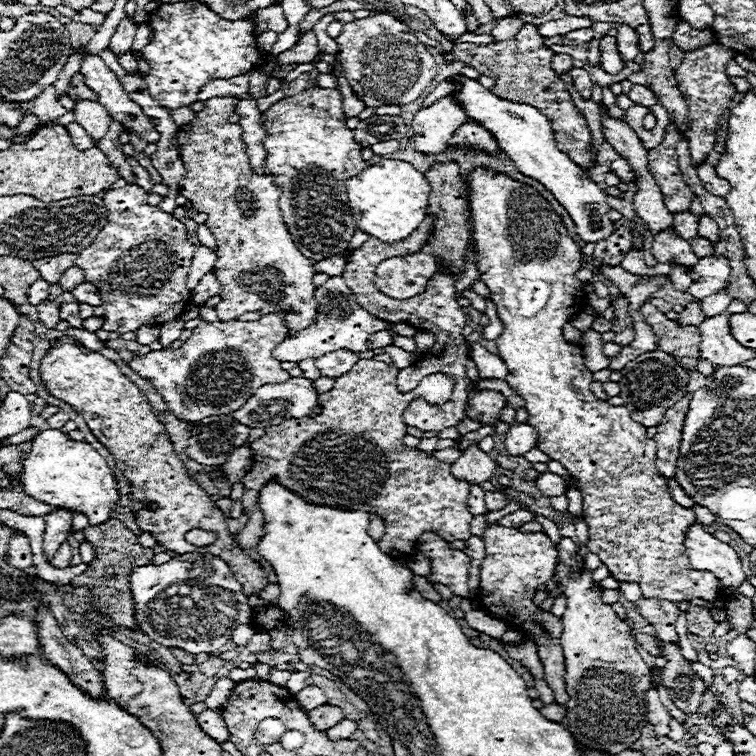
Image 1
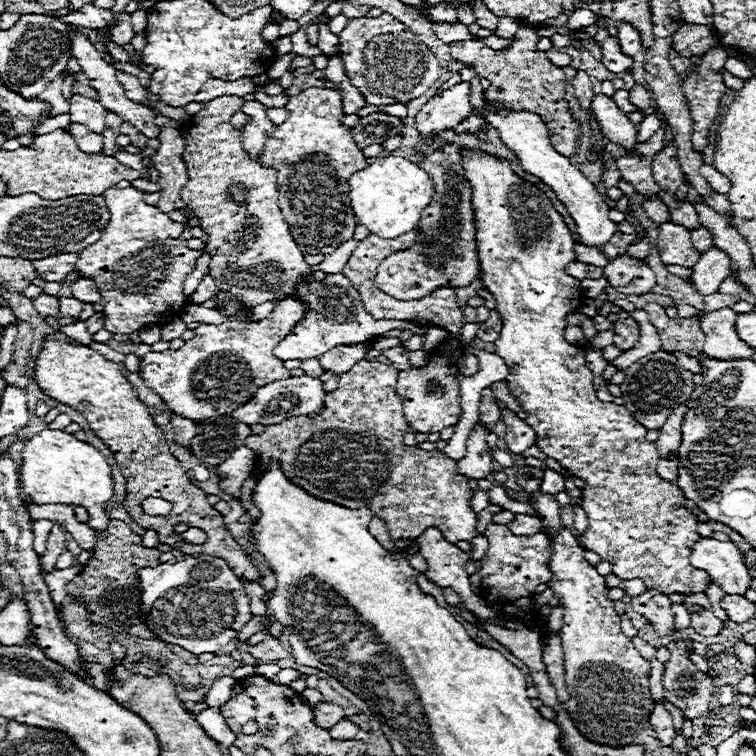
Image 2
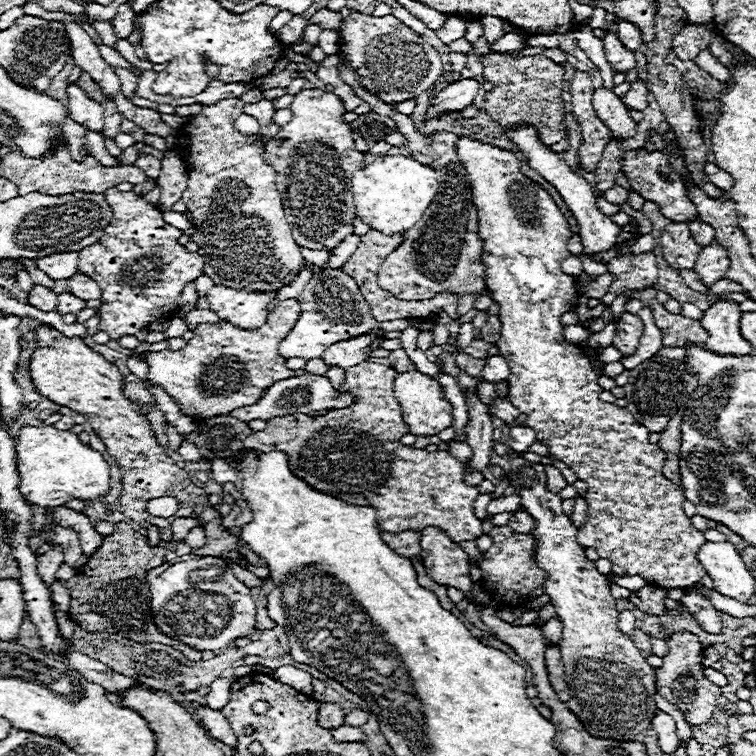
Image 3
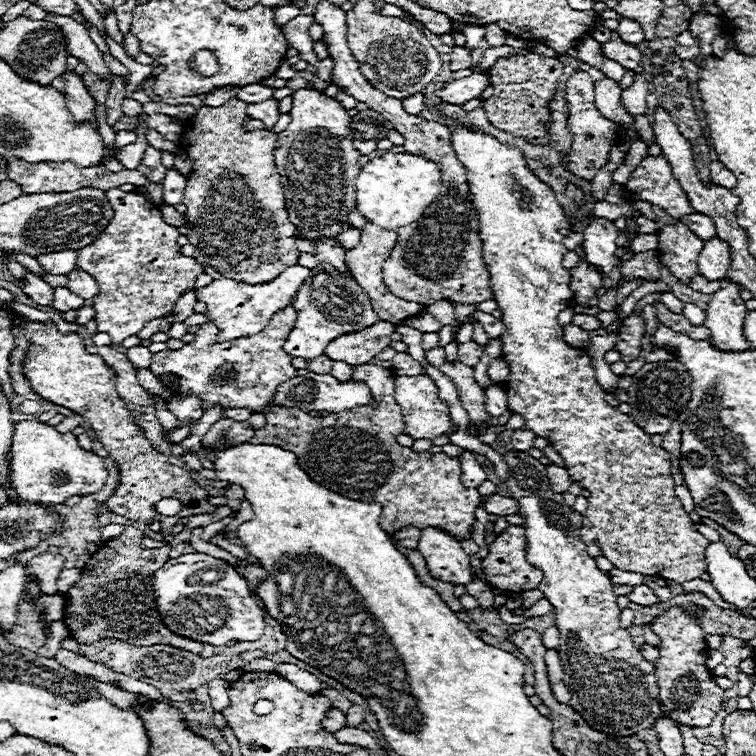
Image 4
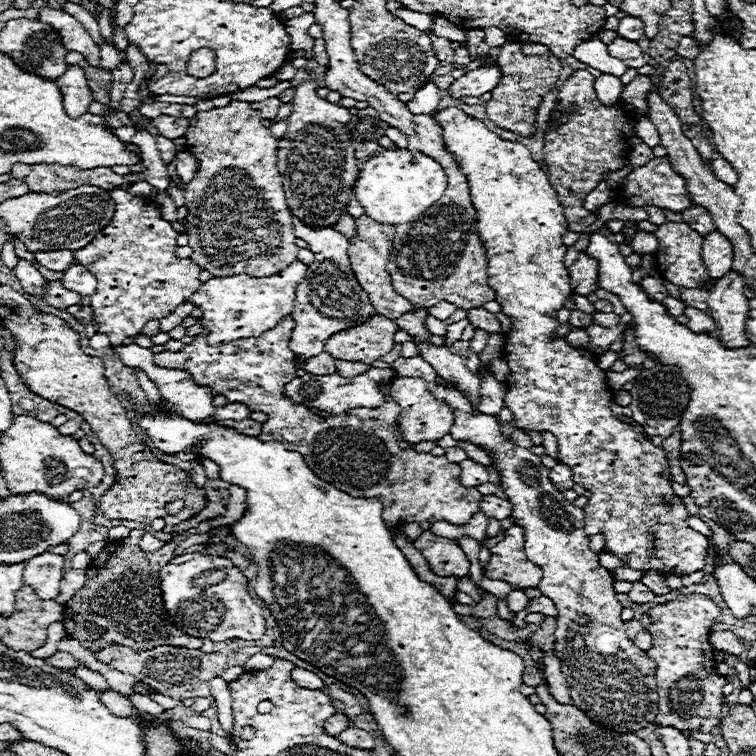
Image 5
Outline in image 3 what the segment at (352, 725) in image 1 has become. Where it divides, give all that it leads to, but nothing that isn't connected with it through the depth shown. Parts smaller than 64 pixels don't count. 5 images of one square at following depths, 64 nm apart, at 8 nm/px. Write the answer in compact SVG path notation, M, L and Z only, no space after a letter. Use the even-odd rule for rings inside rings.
M338 726L332 730L332 736L338 740L338 742L364 742L366 740L366 734L362 732L362 728L356 728L356 726Z

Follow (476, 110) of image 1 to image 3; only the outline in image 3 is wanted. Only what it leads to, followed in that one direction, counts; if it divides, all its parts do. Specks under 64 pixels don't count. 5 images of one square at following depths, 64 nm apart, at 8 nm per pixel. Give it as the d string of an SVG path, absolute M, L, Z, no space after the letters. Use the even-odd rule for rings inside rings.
M528 126L528 128L512 128L512 130L506 130L506 132L508 132L510 140L516 142L516 144L522 148L522 152L528 156L528 164L530 164L536 172L540 172L546 180L550 180L550 184L554 184L554 186L558 188L560 196L562 196L564 202L570 206L572 214L578 218L578 228L580 228L578 234L582 236L584 252L592 256L592 254L606 252L606 250L614 248L616 238L618 238L618 234L620 234L620 226L616 226L608 216L604 216L604 214L598 212L598 208L596 208L598 196L594 194L592 186L590 186L584 178L580 178L576 172L572 172L566 162L558 160L558 156L556 156L552 150L548 150L548 146L544 146L544 144L538 140L538 134L536 134L534 126Z

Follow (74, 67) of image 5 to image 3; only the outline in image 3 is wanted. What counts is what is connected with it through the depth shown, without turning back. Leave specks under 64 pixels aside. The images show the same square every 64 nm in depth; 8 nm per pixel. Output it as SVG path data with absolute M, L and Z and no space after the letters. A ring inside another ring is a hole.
M68 84L68 112L74 122L80 122L82 126L88 126L92 132L100 132L104 128L104 108L102 104L94 102L86 96L86 92L76 84Z

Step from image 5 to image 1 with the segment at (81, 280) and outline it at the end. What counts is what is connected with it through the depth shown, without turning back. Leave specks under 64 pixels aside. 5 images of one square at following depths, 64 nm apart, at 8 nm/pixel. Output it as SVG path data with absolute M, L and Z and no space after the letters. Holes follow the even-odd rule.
M82 282L80 286L76 286L76 290L72 290L72 294L74 294L76 302L80 302L80 304L90 304L90 306L102 304L100 292L92 282Z

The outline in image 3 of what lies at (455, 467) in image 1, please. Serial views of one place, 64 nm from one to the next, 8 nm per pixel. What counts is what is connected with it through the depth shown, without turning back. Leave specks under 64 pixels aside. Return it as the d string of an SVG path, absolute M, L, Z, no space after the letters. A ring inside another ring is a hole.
M476 392L464 394L464 400L466 400L468 412L470 412L470 422L466 426L466 438L468 438L468 446L474 452L474 456L470 460L470 468L484 472L490 466L490 454L494 448L492 416L488 414L486 404L482 404L482 400Z

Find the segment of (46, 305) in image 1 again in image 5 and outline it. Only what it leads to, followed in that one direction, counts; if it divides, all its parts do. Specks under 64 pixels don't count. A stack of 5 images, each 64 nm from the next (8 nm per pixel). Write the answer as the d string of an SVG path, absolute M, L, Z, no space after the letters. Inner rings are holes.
M18 258L18 264L14 266L14 274L18 276L22 288L24 288L28 294L32 294L32 296L36 296L36 298L42 298L42 294L44 294L44 278L42 278L42 274L36 270L36 266L32 266L32 264L30 264L28 260L24 260L24 258Z

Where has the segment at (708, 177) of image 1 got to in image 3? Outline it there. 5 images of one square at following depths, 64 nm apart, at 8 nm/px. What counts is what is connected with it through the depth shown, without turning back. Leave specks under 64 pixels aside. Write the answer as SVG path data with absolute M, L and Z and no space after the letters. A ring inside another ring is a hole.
M704 164L704 170L706 170L706 174L710 176L710 182L716 186L716 188L720 188L720 190L724 190L724 192L728 192L730 188L732 188L732 184L734 184L734 178L728 174L728 172L722 172L718 166L714 166L714 164Z

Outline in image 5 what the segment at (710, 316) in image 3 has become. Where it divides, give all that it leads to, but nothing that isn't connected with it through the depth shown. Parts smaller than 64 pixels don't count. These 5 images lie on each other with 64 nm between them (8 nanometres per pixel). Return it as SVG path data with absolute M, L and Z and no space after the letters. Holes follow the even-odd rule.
M730 270L722 278L714 282L710 290L708 306L710 316L718 324L720 340L726 346L748 346L748 338L744 334L744 322L748 314L748 298L744 296L746 282L744 276Z

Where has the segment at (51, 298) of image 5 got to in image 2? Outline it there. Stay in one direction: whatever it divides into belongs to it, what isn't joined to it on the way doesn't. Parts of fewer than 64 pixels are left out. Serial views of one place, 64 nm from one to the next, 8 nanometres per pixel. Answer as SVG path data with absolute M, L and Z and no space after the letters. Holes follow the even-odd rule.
M60 298L60 316L72 316L78 318L78 314L82 312L84 302L76 300L76 298Z

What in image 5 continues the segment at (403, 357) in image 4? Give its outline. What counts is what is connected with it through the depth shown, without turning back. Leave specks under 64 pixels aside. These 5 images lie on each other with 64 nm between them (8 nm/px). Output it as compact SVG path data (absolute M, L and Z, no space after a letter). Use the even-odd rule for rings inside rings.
M420 356L416 358L398 358L392 368L396 368L396 374L404 378L422 378L428 382L428 390L432 394L448 404L454 410L456 422L452 426L452 438L454 440L468 440L476 446L484 446L490 456L492 456L492 468L500 474L502 478L502 490L512 504L512 518L518 526L524 528L526 536L526 554L528 560L536 562L544 570L544 578L540 582L540 590L544 596L548 596L558 610L558 628L556 628L556 656L562 666L562 674L566 678L566 684L570 686L570 696L572 704L578 706L592 722L602 724L610 730L616 732L636 732L640 726L648 726L656 718L658 710L658 698L656 694L656 680L644 680L644 676L654 676L656 674L656 662L648 658L640 648L636 648L626 630L624 630L624 620L620 618L622 604L616 600L614 592L614 574L606 568L600 566L600 556L590 548L590 538L584 532L584 510L576 508L570 504L560 490L554 488L554 484L548 478L548 468L542 466L540 458L532 454L528 448L520 448L512 444L504 434L502 426L498 422L498 416L484 414L480 410L472 408L472 402L468 396L464 396L452 382L442 380L436 382L436 370Z

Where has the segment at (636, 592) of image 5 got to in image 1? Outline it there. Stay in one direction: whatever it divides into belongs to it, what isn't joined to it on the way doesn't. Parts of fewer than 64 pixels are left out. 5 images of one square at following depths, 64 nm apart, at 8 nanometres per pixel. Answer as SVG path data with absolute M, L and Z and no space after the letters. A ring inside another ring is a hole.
M640 598L634 604L634 610L654 626L660 640L676 644L678 634L674 630L674 622L678 618L678 606L674 602L660 598Z

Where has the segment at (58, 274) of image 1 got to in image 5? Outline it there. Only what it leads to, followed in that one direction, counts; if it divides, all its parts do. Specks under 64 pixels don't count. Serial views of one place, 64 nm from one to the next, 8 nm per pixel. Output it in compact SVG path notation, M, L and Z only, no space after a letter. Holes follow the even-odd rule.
M50 250L50 252L36 252L34 254L38 264L54 270L54 272L64 272L72 262L74 262L74 252L72 250Z

